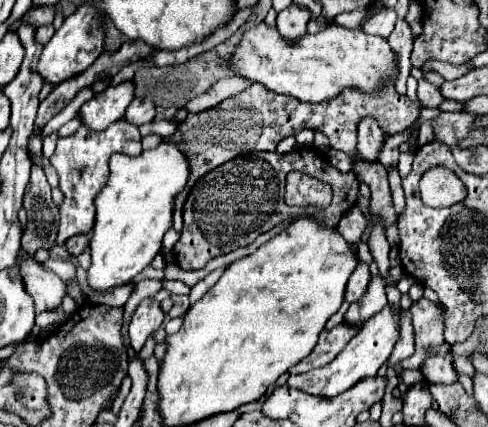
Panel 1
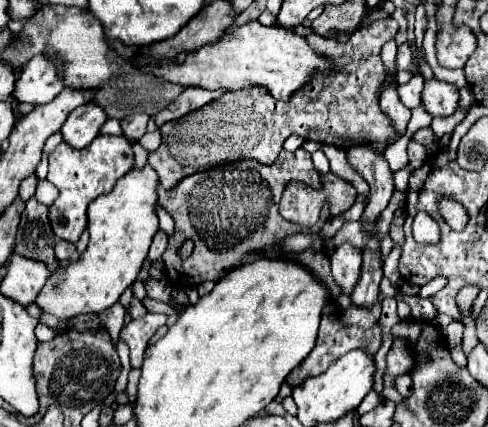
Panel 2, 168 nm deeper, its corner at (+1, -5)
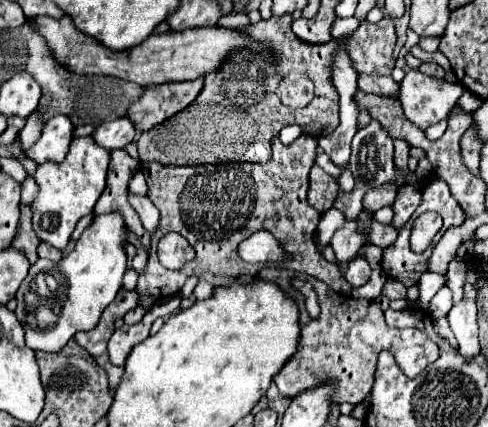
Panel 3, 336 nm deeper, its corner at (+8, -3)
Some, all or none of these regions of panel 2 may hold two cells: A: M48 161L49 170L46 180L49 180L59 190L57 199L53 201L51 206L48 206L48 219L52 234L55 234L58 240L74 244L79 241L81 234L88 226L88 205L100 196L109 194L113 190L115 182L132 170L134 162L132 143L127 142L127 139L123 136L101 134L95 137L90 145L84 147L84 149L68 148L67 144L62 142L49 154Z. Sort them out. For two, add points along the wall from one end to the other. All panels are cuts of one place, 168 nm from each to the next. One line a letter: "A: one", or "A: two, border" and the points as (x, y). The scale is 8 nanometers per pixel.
A: one

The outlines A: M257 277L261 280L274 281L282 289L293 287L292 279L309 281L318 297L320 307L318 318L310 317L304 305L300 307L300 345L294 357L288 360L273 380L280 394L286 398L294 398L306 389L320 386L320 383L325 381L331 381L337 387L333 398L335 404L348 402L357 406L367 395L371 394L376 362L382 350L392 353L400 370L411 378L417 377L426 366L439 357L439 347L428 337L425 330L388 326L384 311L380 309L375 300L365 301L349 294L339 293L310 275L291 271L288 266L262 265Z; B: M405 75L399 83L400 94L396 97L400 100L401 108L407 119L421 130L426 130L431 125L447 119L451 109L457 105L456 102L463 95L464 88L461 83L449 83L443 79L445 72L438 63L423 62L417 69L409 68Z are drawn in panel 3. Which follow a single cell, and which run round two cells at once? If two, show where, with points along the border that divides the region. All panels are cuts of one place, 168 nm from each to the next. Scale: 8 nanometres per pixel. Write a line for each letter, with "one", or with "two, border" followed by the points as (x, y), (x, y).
A: one
B: two, border (417, 69), (430, 75), (442, 79)

